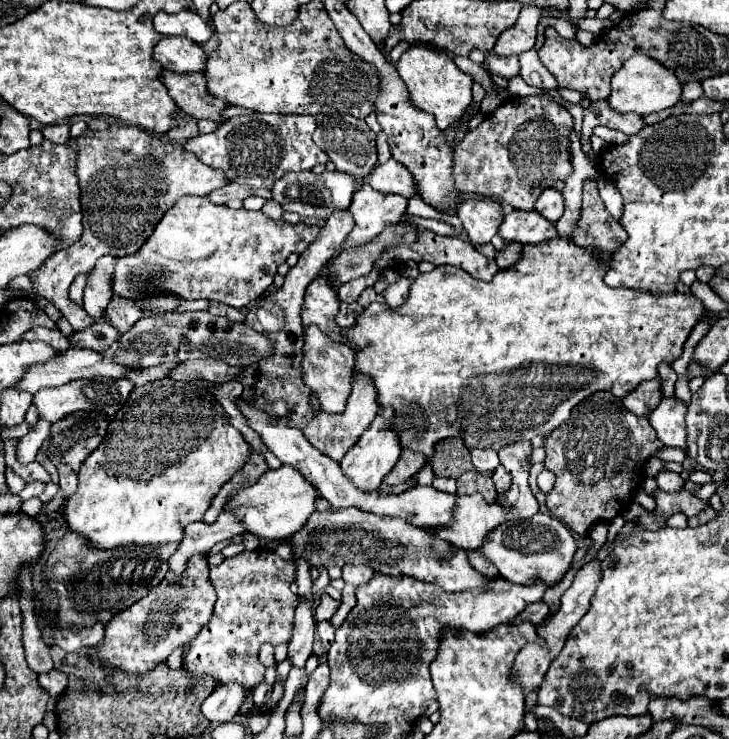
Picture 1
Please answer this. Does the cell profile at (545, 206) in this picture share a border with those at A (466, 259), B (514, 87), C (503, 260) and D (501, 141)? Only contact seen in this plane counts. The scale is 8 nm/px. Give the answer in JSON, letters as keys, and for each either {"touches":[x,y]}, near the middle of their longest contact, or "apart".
{"A":"apart","B":"apart","C":"apart","D":{"touches":[540,195]}}

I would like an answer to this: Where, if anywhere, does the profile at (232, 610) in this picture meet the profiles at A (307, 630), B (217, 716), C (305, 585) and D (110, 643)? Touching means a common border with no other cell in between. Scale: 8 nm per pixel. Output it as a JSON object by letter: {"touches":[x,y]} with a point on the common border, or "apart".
{"A":{"touches":[293,619]},"B":{"touches":[242,686]},"C":{"touches":[295,570]},"D":{"touches":[213,606]}}

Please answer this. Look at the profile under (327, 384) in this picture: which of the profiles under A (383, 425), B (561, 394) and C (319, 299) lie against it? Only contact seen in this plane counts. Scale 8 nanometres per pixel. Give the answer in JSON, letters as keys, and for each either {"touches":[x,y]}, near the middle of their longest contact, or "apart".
{"A":"apart","B":{"touches":[354,354]},"C":{"touches":[325,333]}}

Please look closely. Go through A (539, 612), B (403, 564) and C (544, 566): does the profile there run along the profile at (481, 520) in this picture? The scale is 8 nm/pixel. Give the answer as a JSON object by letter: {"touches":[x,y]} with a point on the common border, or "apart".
{"A":"apart","B":{"touches":[449,541]},"C":{"touches":[488,535]}}

